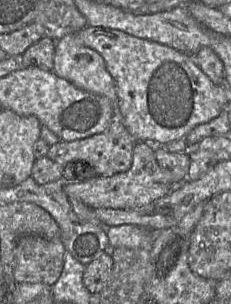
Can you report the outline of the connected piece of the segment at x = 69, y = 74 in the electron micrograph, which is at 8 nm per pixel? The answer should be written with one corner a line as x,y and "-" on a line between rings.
77,34
56,41
53,72
84,91
109,98
116,109
115,83
104,59
95,50
78,43

